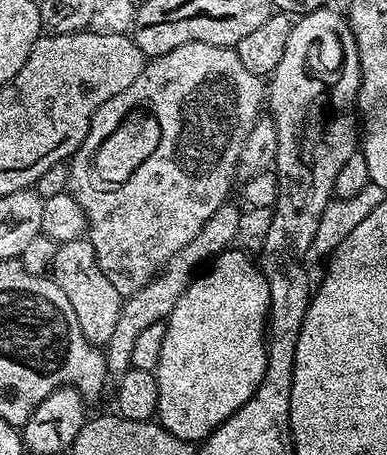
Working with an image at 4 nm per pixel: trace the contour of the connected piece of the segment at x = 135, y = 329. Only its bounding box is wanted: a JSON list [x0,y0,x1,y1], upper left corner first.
[102,201,240,377]

